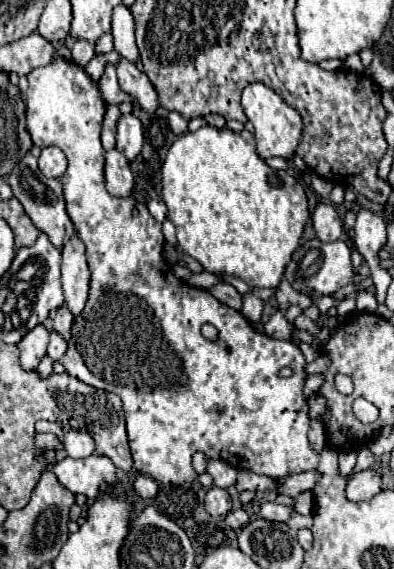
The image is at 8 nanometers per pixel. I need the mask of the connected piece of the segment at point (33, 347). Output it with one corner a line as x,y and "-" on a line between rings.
37,325
35,329
31,329
17,345
21,351
21,367
37,369
39,359
47,351
47,343
49,343
49,331
43,325

